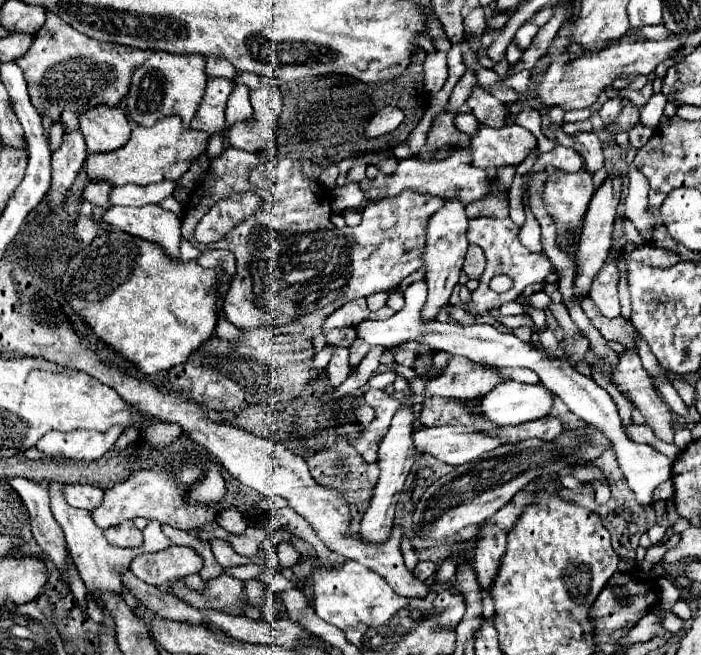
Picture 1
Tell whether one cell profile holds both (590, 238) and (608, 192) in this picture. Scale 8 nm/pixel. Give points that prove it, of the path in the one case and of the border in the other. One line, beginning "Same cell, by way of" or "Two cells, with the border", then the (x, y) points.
Same cell, by way of (602, 215)

